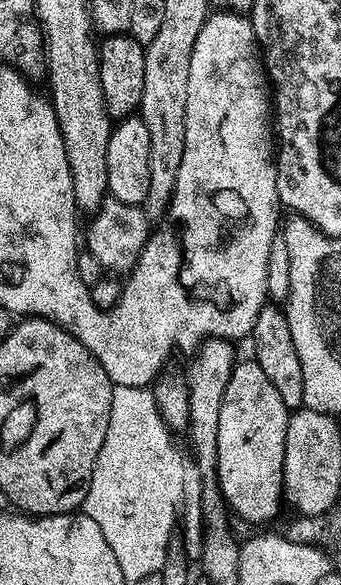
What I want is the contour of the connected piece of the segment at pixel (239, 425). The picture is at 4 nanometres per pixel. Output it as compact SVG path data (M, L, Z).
M252 358L235 363L224 402L220 406L218 489L229 511L242 520L258 524L270 520L284 508L282 463L291 409L280 402L280 394L268 382L264 370Z

